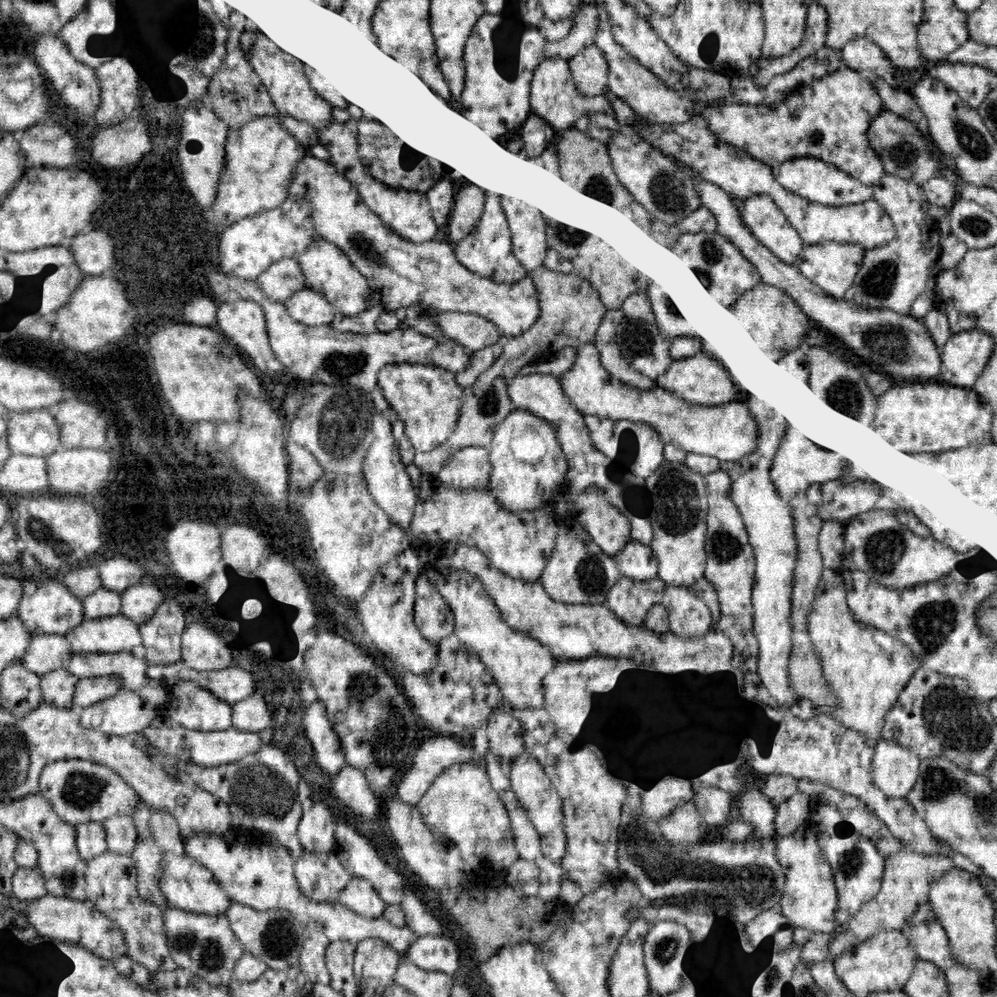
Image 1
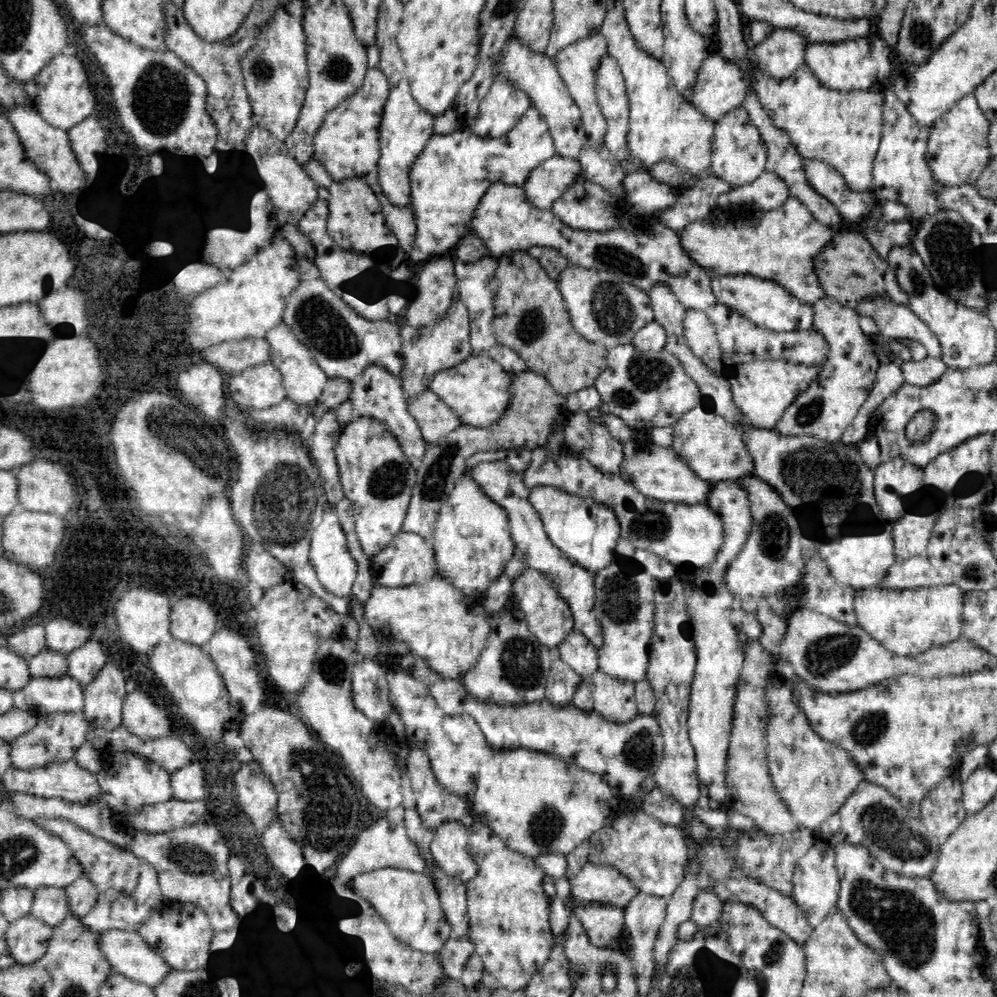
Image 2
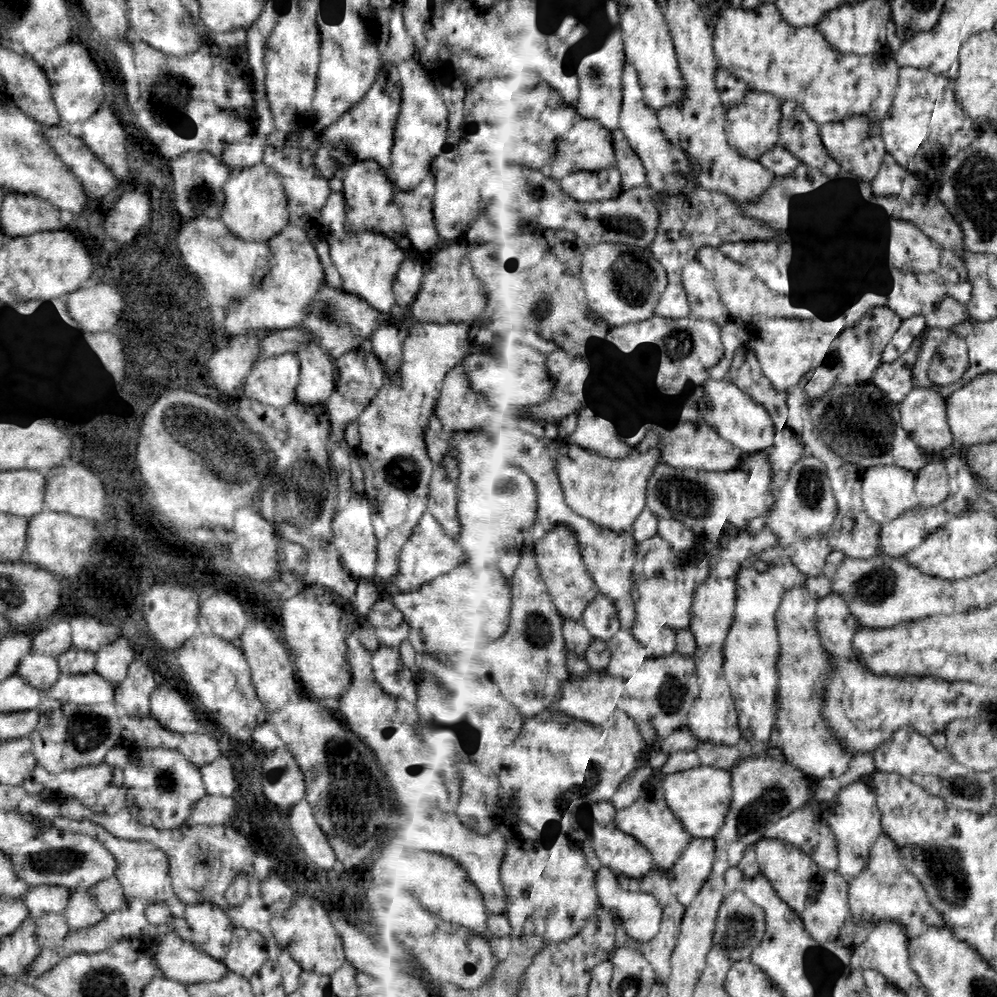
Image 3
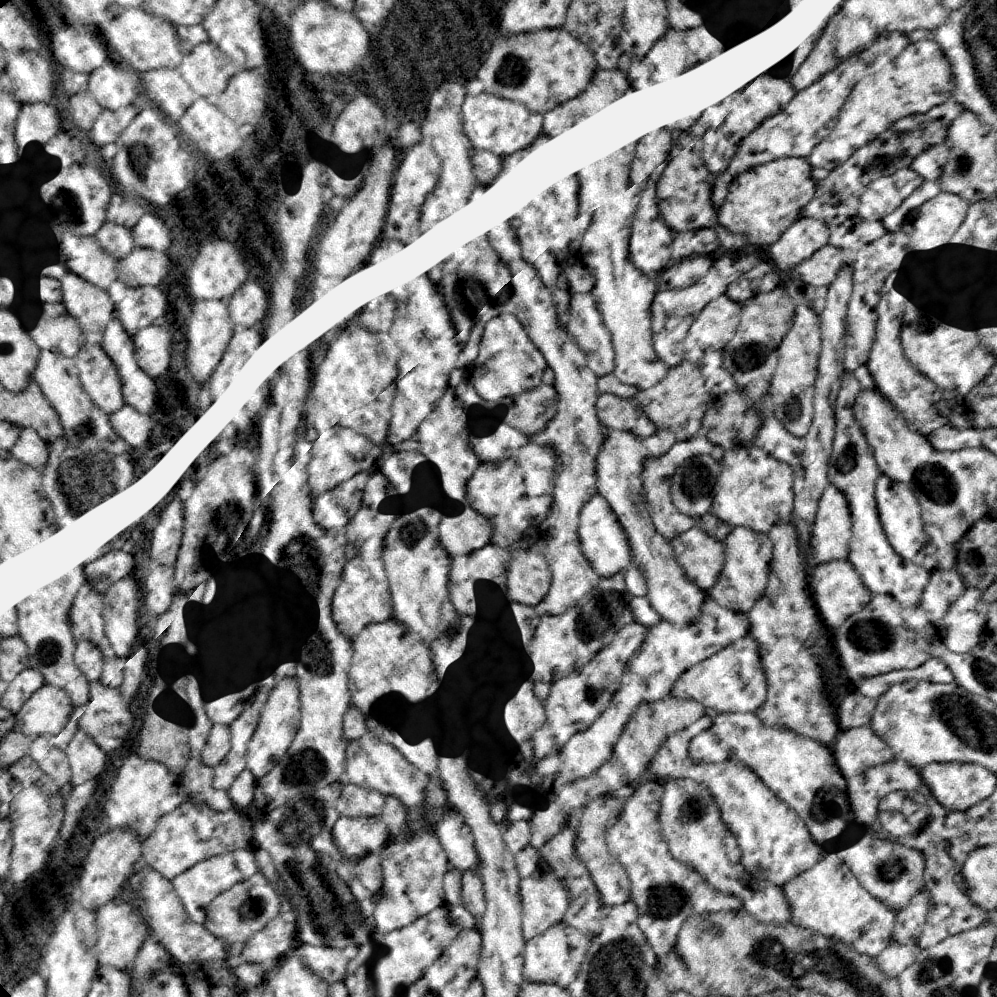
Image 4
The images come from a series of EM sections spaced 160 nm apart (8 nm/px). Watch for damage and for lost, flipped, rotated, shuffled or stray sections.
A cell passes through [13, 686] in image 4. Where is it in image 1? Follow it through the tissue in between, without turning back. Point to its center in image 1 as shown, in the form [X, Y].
[340, 957]

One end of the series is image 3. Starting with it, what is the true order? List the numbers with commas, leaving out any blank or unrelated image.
3, 2, 1, 4

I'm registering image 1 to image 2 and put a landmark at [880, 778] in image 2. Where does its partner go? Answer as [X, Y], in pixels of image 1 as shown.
[951, 666]

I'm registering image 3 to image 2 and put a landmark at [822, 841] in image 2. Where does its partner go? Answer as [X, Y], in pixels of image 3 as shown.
[859, 782]

